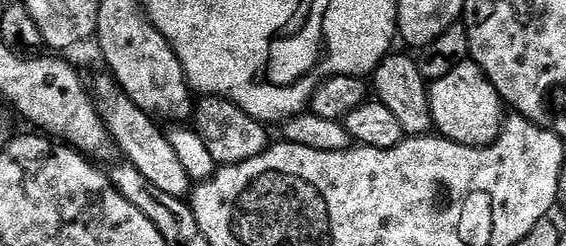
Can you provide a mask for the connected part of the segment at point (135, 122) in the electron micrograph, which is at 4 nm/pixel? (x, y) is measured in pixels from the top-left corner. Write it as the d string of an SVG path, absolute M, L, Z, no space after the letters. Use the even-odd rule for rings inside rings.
M105 75L95 78L94 88L92 84L92 96L96 101L98 114L106 126L109 139L118 143L119 150L126 155L123 157L129 164L136 166L136 170L140 170L144 178L148 178L152 187L160 192L166 192L169 196L182 194L188 183L188 177L180 158L176 158L176 150L170 145L169 135L154 125L155 117L151 113L140 110L140 106L136 106L136 102L128 98L128 94L119 86L113 75Z

